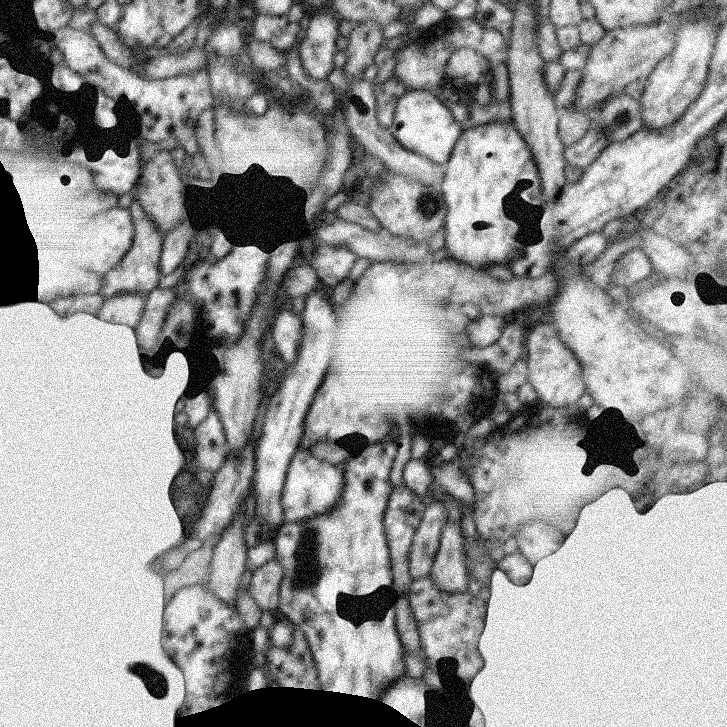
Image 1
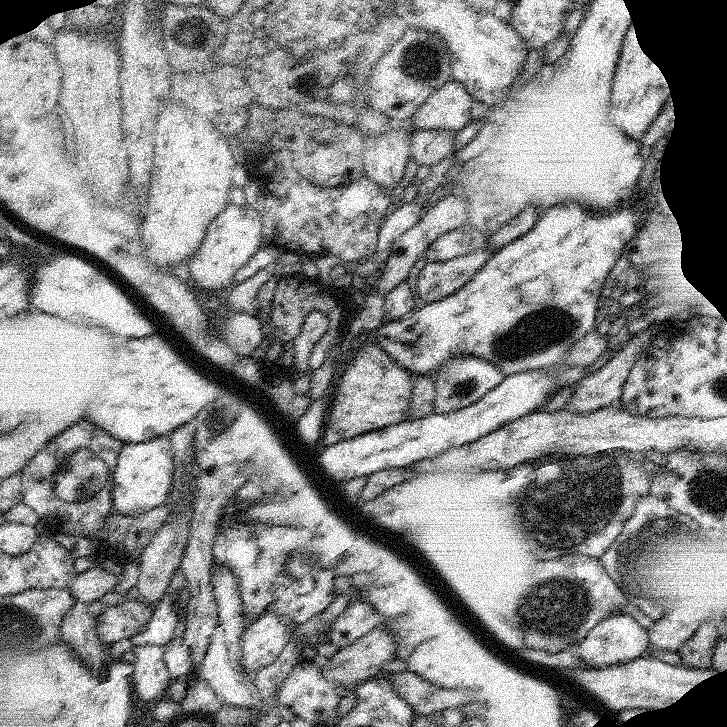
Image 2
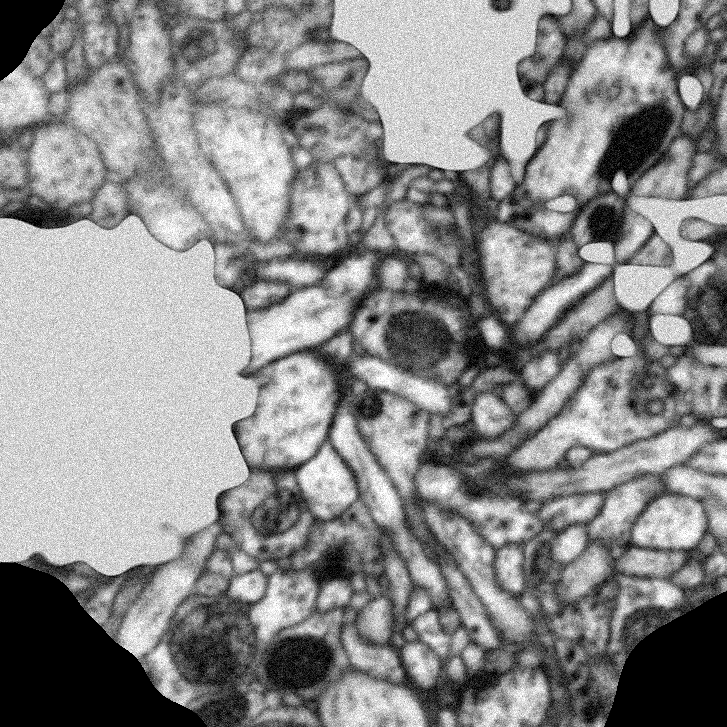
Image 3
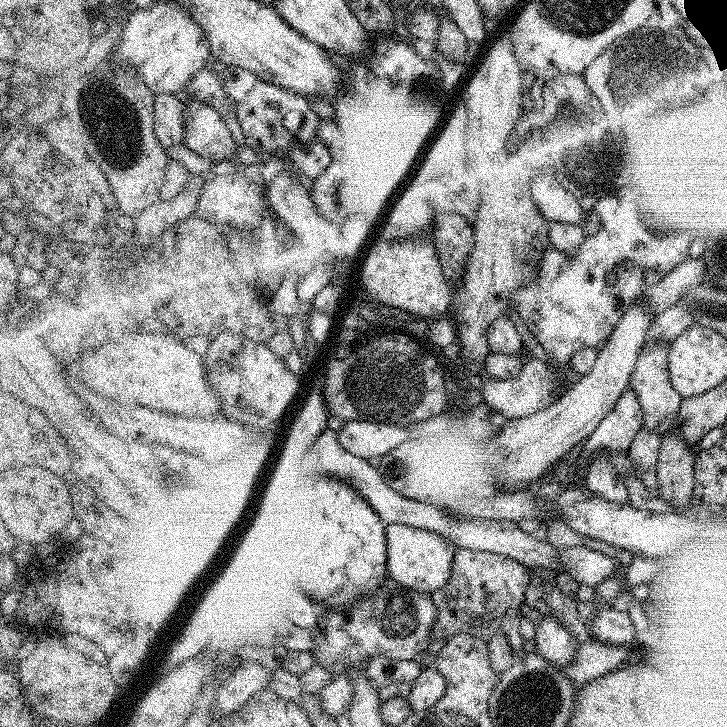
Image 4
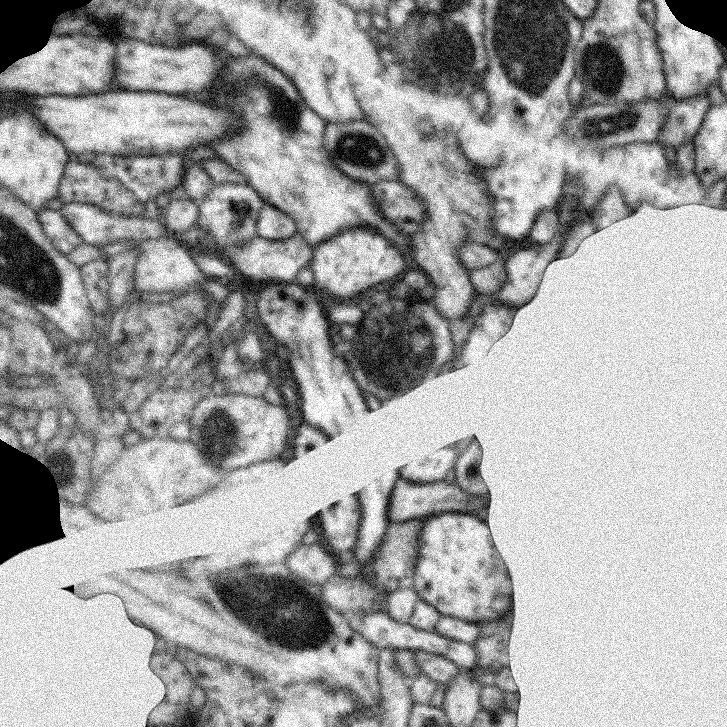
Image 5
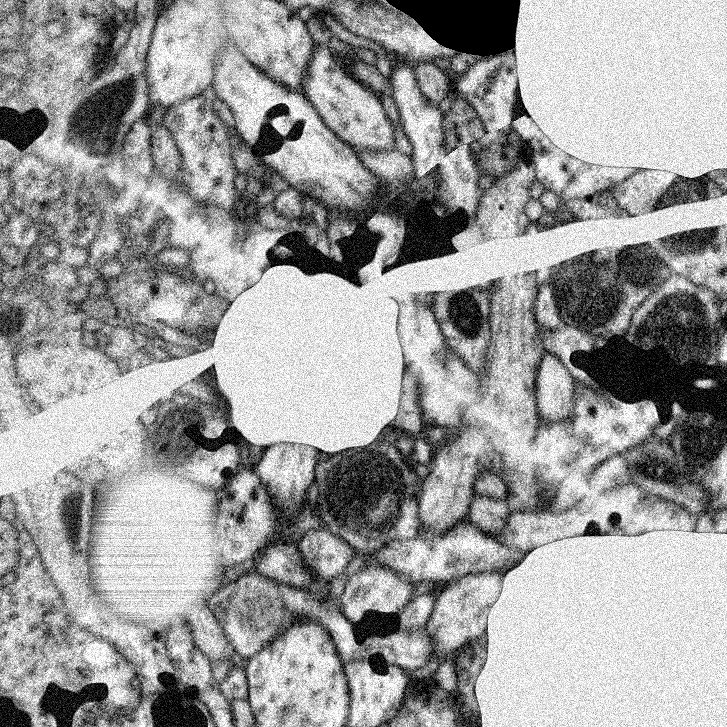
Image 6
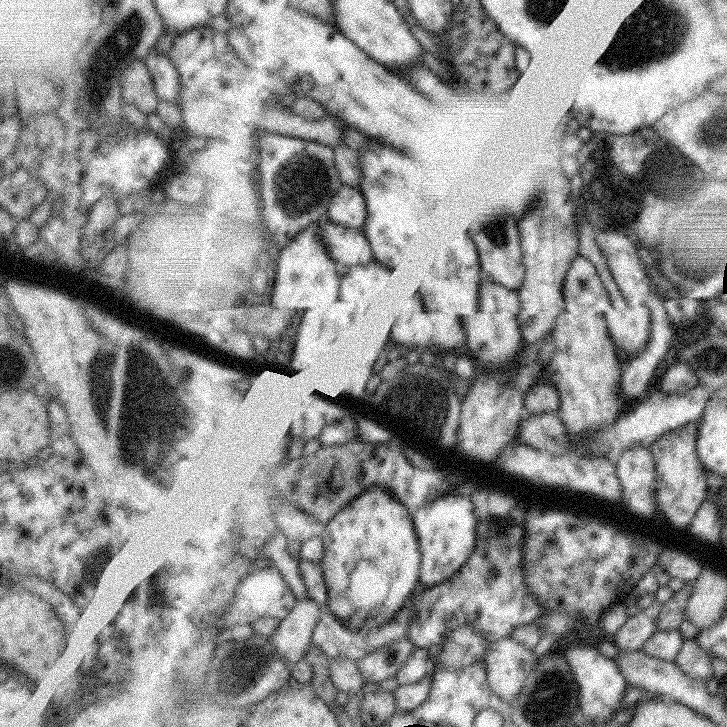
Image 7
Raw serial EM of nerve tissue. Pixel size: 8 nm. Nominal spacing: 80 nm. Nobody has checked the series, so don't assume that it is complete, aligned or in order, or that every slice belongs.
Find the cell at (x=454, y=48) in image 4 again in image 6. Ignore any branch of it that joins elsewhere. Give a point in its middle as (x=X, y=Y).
(x=433, y=81)

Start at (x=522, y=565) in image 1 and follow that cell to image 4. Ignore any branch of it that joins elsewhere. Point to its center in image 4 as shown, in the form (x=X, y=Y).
(x=209, y=136)

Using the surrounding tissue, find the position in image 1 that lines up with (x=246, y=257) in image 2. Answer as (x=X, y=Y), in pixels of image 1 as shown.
(x=535, y=373)

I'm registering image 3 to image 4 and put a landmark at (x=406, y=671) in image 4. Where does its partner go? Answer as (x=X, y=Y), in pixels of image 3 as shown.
(x=238, y=560)

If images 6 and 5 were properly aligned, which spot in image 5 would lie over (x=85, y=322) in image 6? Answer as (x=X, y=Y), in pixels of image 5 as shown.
(x=119, y=408)

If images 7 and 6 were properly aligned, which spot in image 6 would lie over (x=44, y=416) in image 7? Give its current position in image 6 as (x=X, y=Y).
(x=13, y=541)

